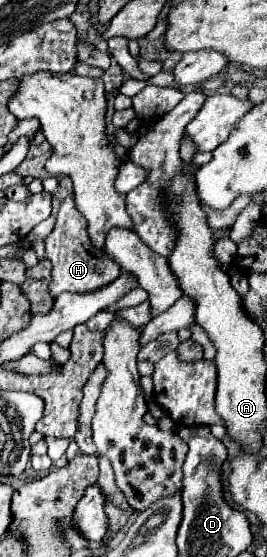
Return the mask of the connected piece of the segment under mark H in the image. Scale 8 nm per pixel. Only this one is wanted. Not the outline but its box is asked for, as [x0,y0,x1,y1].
[46,194,120,298]

